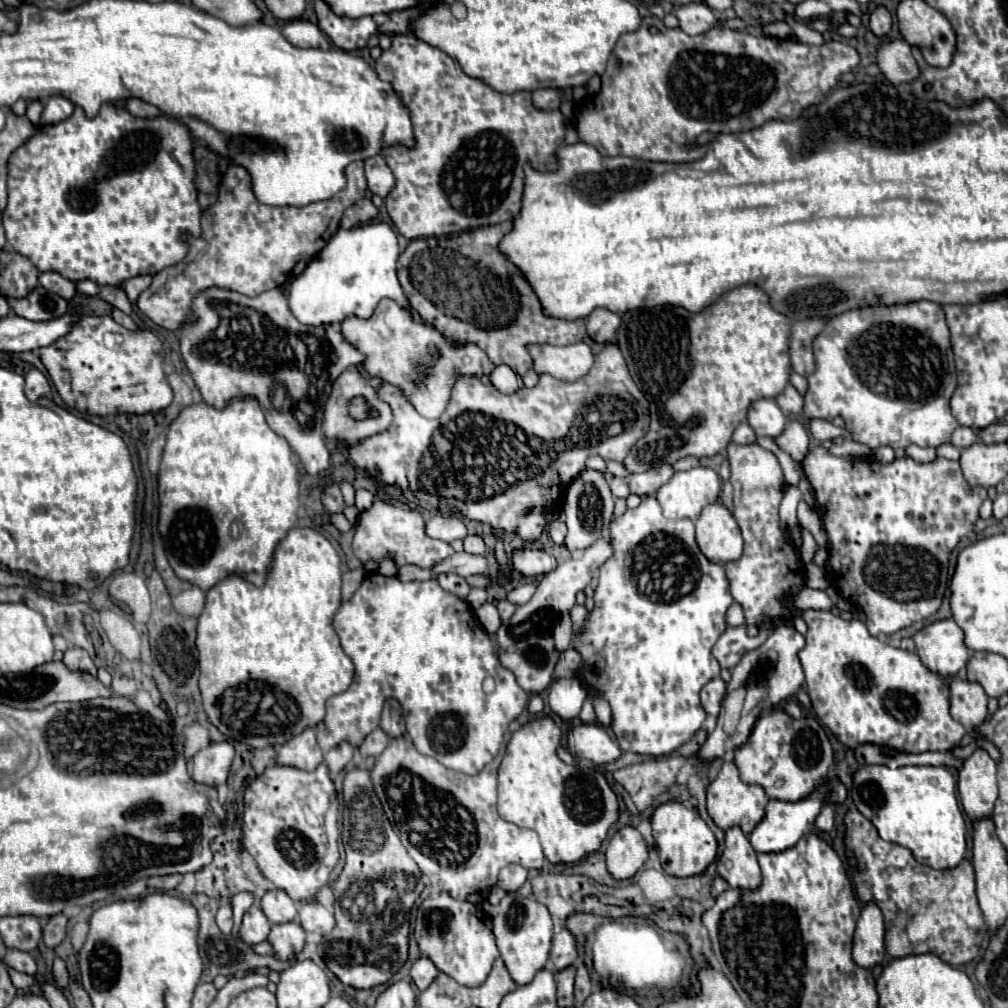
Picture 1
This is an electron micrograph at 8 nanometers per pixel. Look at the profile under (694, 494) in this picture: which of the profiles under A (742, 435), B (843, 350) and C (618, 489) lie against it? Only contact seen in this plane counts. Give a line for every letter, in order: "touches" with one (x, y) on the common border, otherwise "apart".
A: apart
B: apart
C: apart

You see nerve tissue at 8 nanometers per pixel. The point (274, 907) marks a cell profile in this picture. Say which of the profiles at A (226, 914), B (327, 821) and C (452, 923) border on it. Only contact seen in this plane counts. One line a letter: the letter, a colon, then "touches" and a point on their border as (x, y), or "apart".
A: apart
B: touches (286, 893)
C: apart

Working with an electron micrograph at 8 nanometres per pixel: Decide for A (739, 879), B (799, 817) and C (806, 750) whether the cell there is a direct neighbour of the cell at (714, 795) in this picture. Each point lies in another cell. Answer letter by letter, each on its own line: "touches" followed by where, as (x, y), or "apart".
A: touches (739, 827)
B: touches (761, 818)
C: touches (748, 783)

